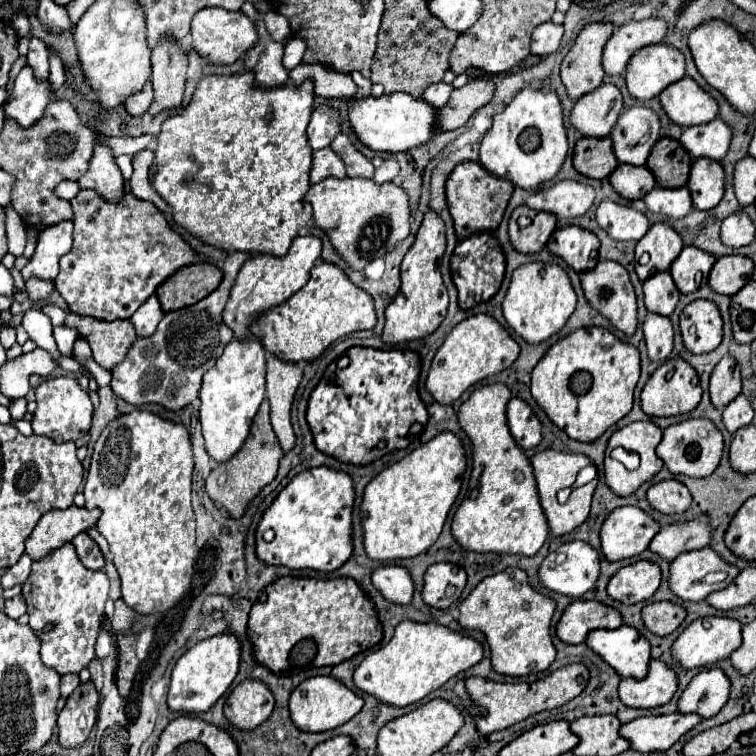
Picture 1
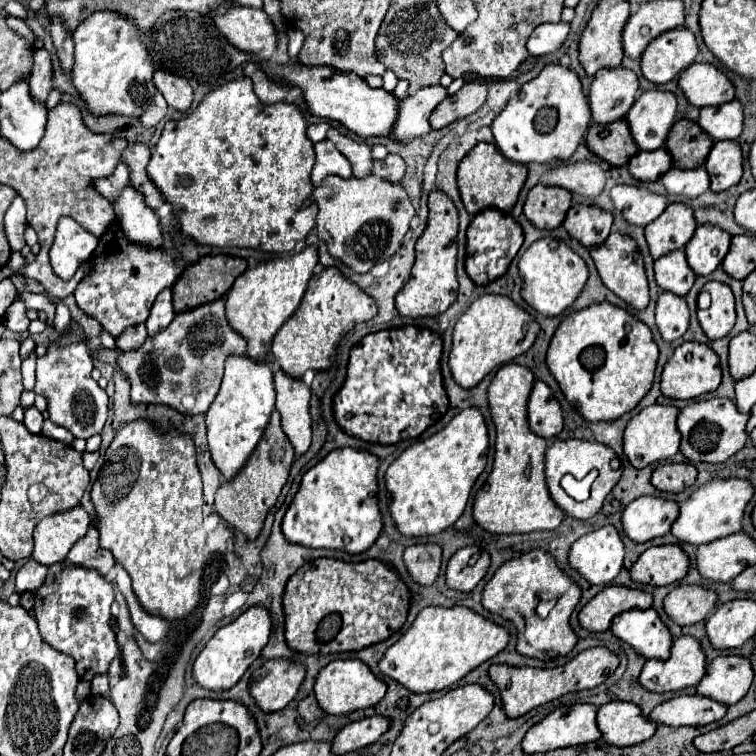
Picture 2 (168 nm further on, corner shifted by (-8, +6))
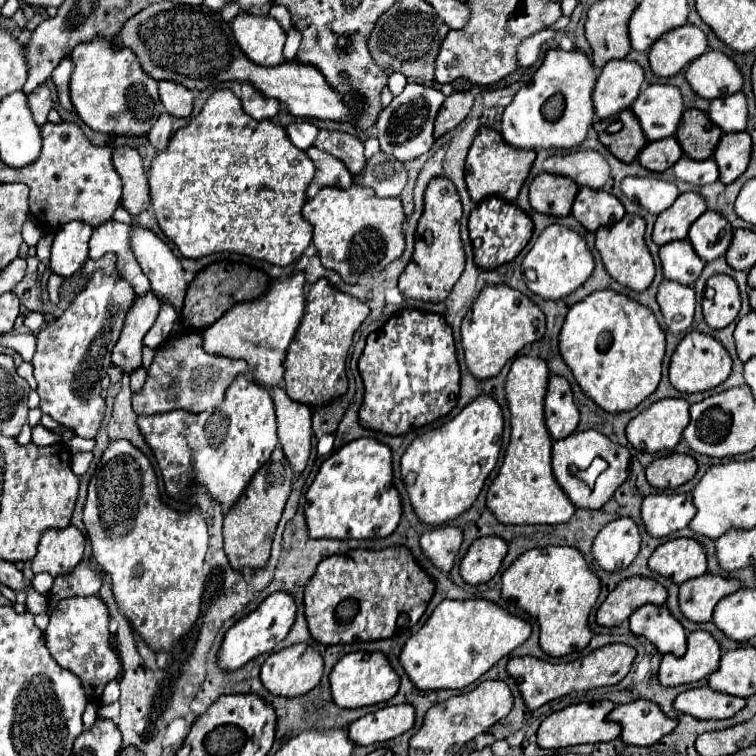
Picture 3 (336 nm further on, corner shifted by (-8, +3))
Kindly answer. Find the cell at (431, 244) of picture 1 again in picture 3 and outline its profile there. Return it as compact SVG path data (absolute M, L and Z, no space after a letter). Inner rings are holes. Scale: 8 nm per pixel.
M436 177L428 183L424 195L424 213L416 231L416 249L412 263L400 275L398 289L404 299L420 299L430 303L440 303L448 297L456 281L464 271L464 249L460 241L460 217L462 203L456 193L456 187L450 179Z

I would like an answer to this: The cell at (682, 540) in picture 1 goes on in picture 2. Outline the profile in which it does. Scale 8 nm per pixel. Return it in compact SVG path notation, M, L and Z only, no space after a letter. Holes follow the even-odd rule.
M716 476L708 480L706 484L702 484L700 488L696 488L692 496L680 504L680 516L672 524L672 534L680 542L690 542L694 546L730 536L742 530L742 516L752 496L754 496L754 486L748 480Z

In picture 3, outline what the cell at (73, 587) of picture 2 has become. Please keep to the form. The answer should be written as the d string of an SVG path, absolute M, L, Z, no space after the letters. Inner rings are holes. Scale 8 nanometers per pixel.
M74 595L70 599L58 601L52 609L48 609L48 615L50 623L44 631L44 639L50 655L62 667L72 671L82 681L88 699L92 703L98 703L104 685L110 679L116 679L120 673L120 659L110 645L110 631L108 631L110 613L106 603L98 595L88 595L88 597Z

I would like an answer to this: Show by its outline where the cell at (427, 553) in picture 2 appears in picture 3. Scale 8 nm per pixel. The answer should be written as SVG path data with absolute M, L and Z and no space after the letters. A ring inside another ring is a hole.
M440 527L426 531L420 537L422 553L432 561L432 565L444 573L450 571L454 557L462 543L462 531L456 527Z

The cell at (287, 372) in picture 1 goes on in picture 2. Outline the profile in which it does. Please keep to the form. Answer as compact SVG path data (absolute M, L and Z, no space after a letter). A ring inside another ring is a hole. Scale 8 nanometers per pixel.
M286 372L274 374L276 388L276 410L282 418L282 430L292 442L298 456L310 448L312 440L312 418L310 418L310 390L308 386L288 376Z

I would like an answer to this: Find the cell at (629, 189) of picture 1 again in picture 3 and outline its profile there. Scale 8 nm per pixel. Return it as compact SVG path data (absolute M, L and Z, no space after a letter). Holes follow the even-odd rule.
M670 137L670 139L662 139L658 143L648 143L642 149L638 161L648 171L662 173L662 171L670 169L680 157L682 157L682 149L678 147L678 141L674 137Z

